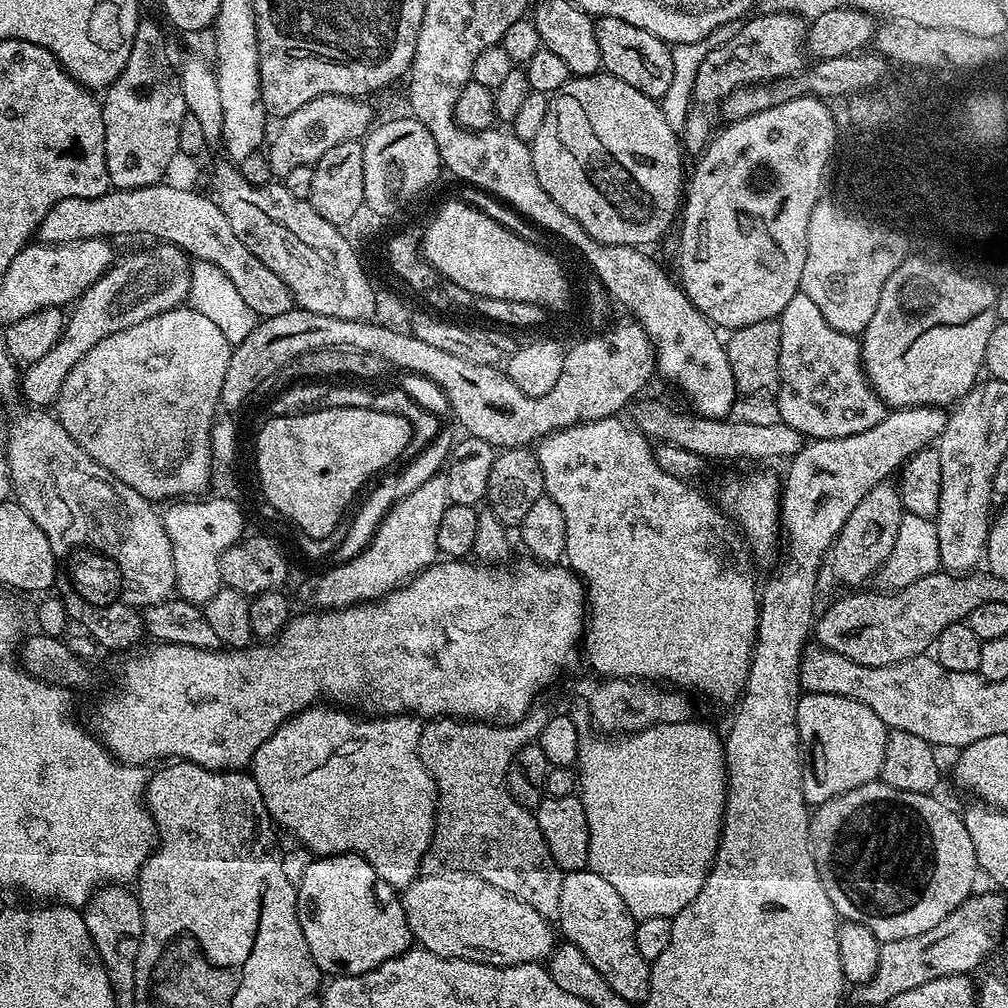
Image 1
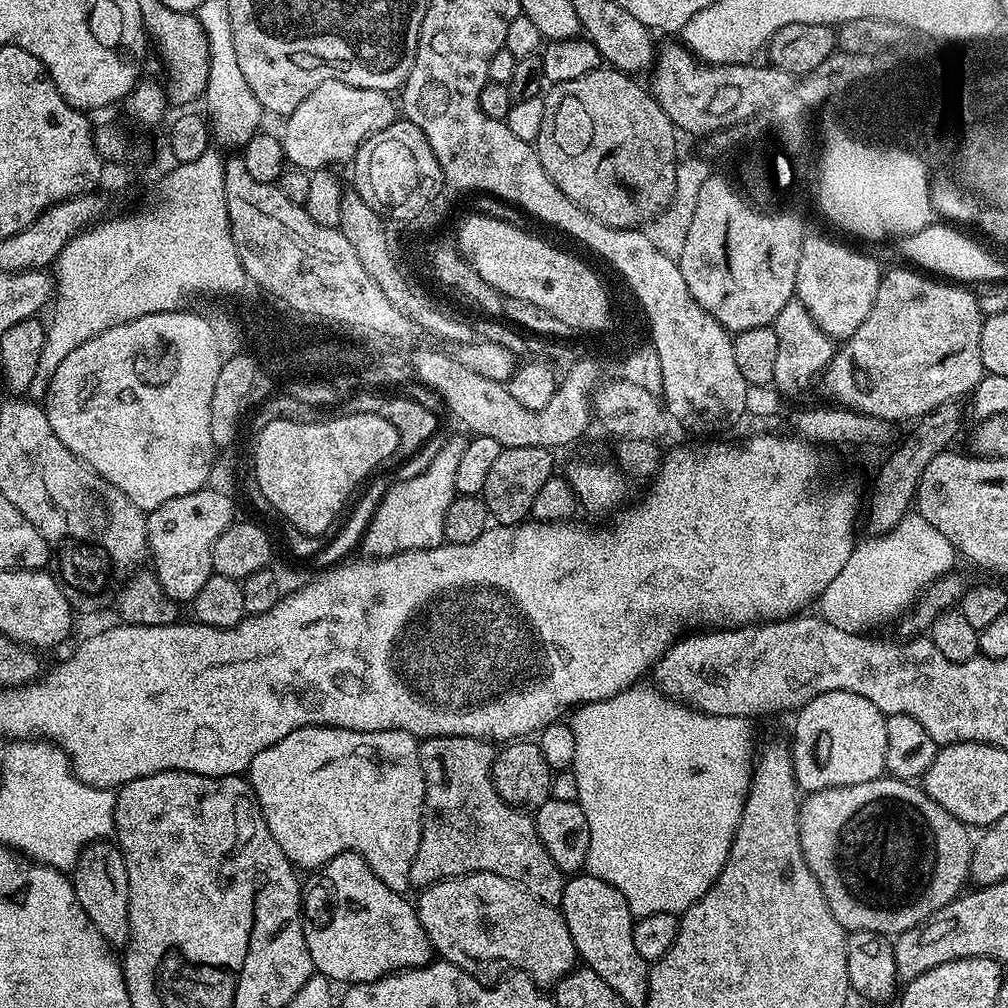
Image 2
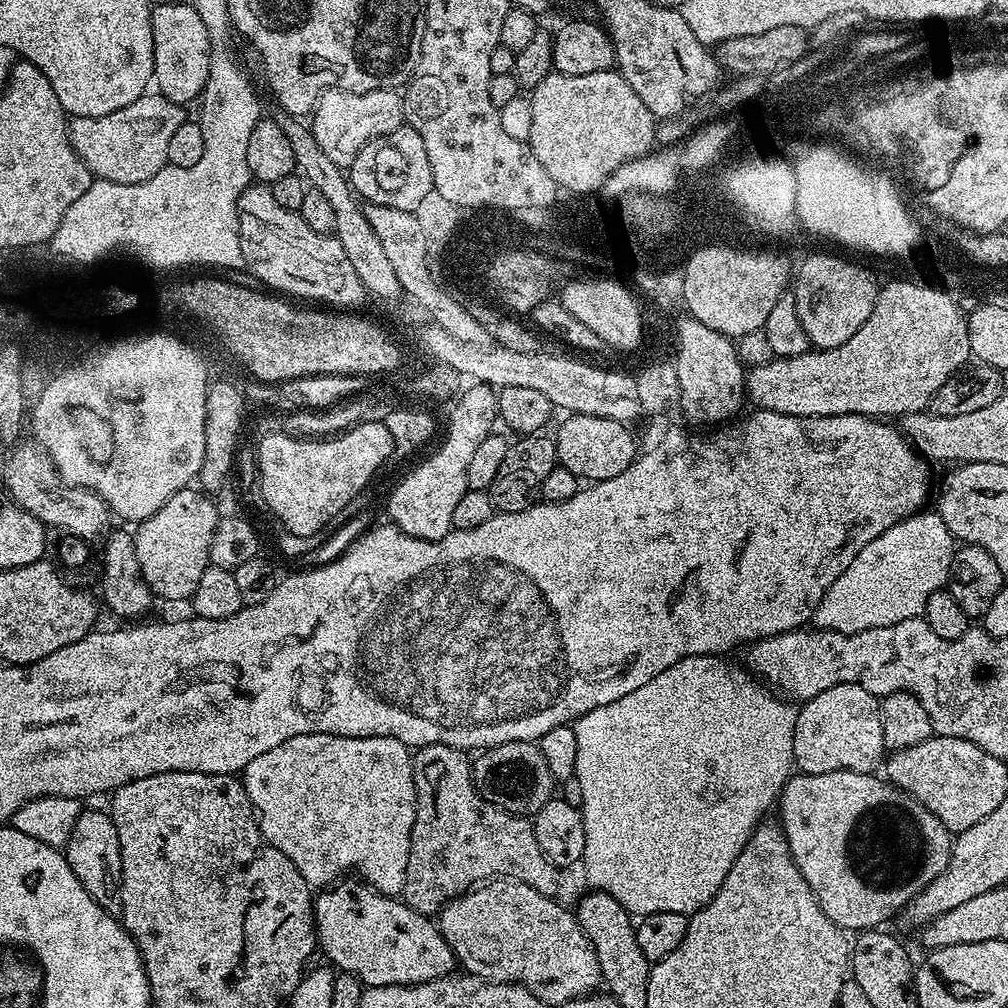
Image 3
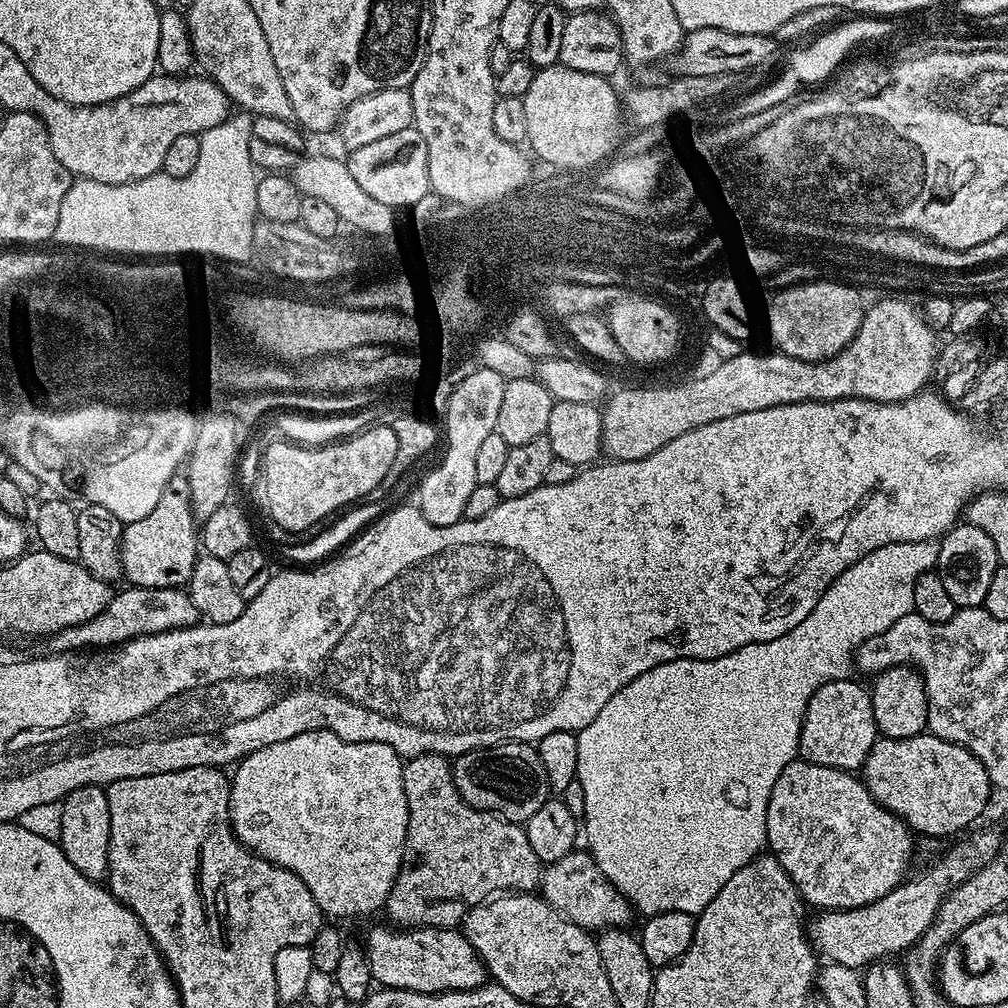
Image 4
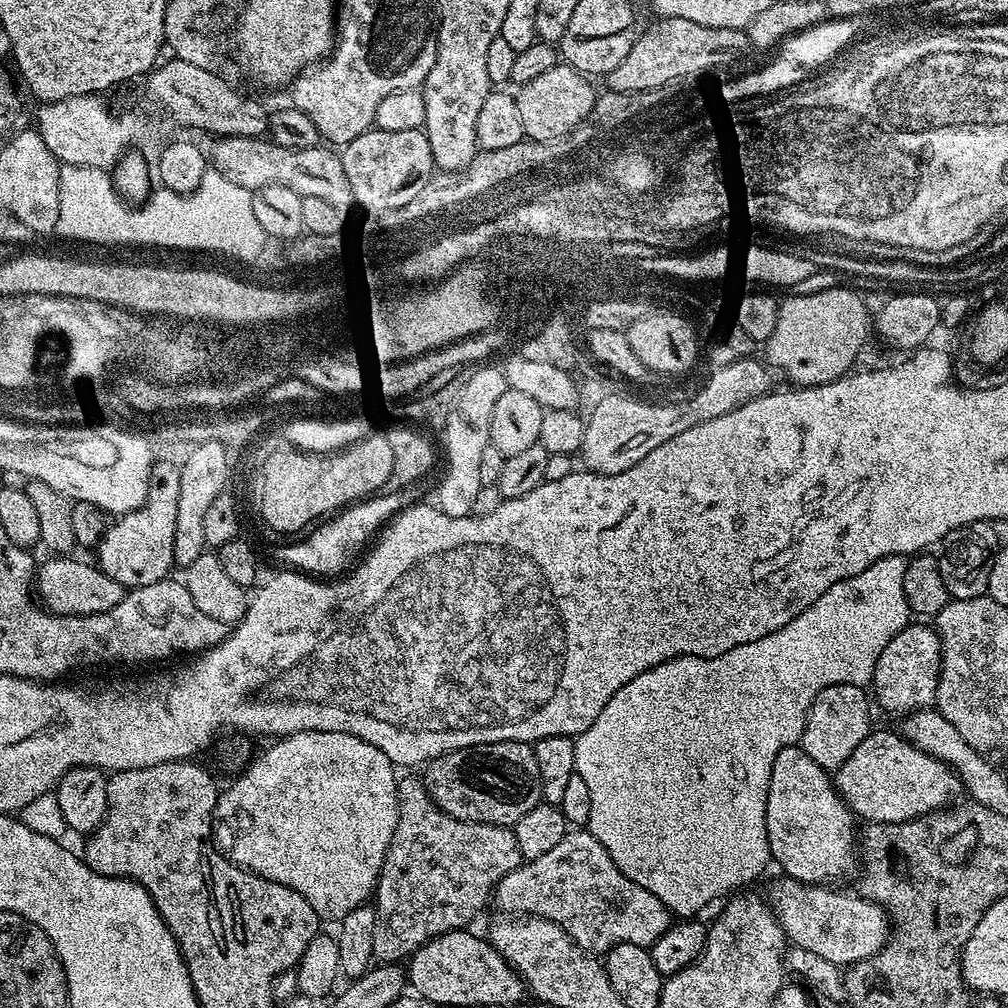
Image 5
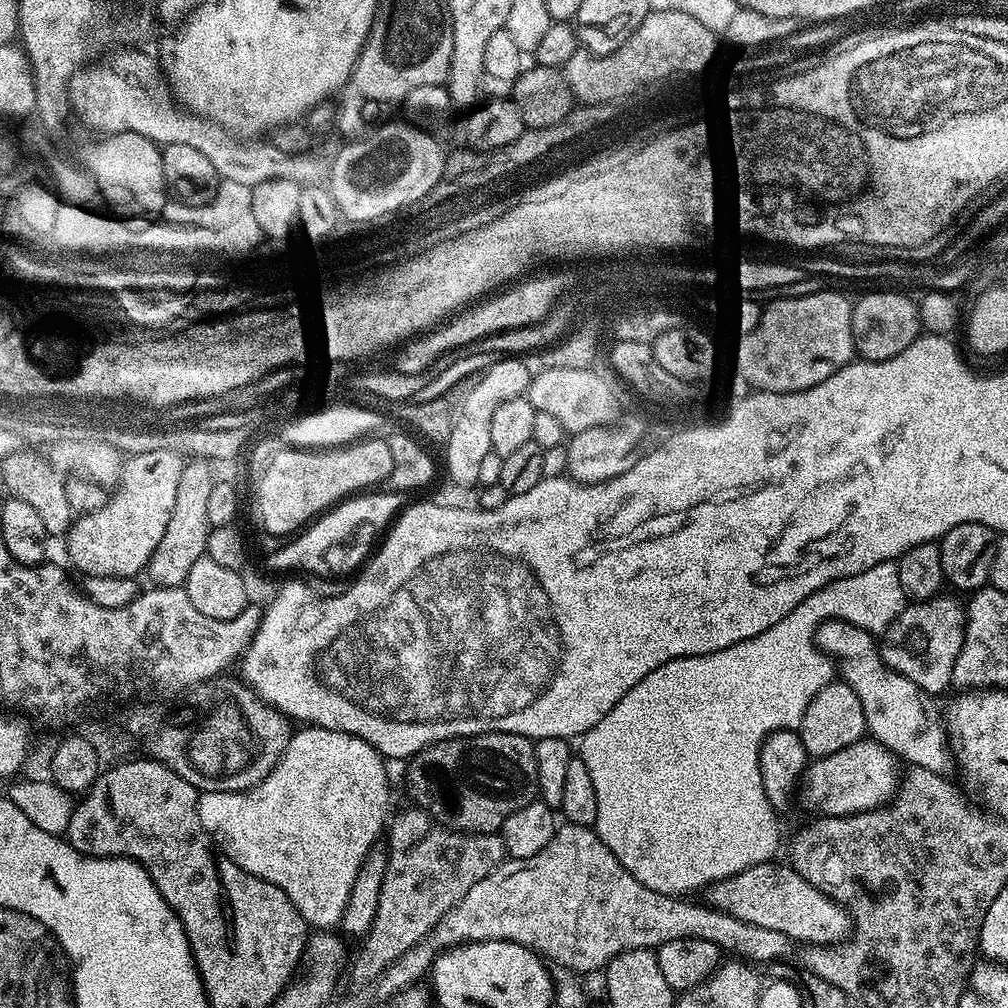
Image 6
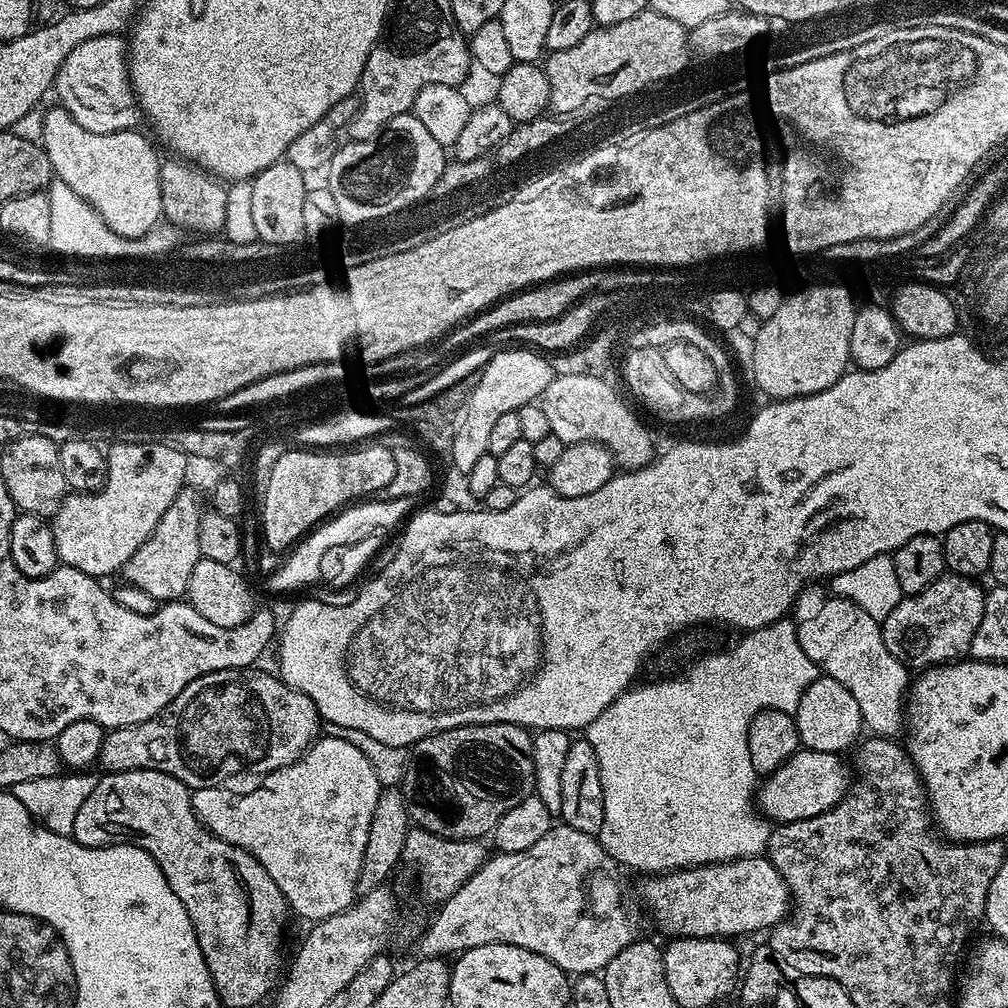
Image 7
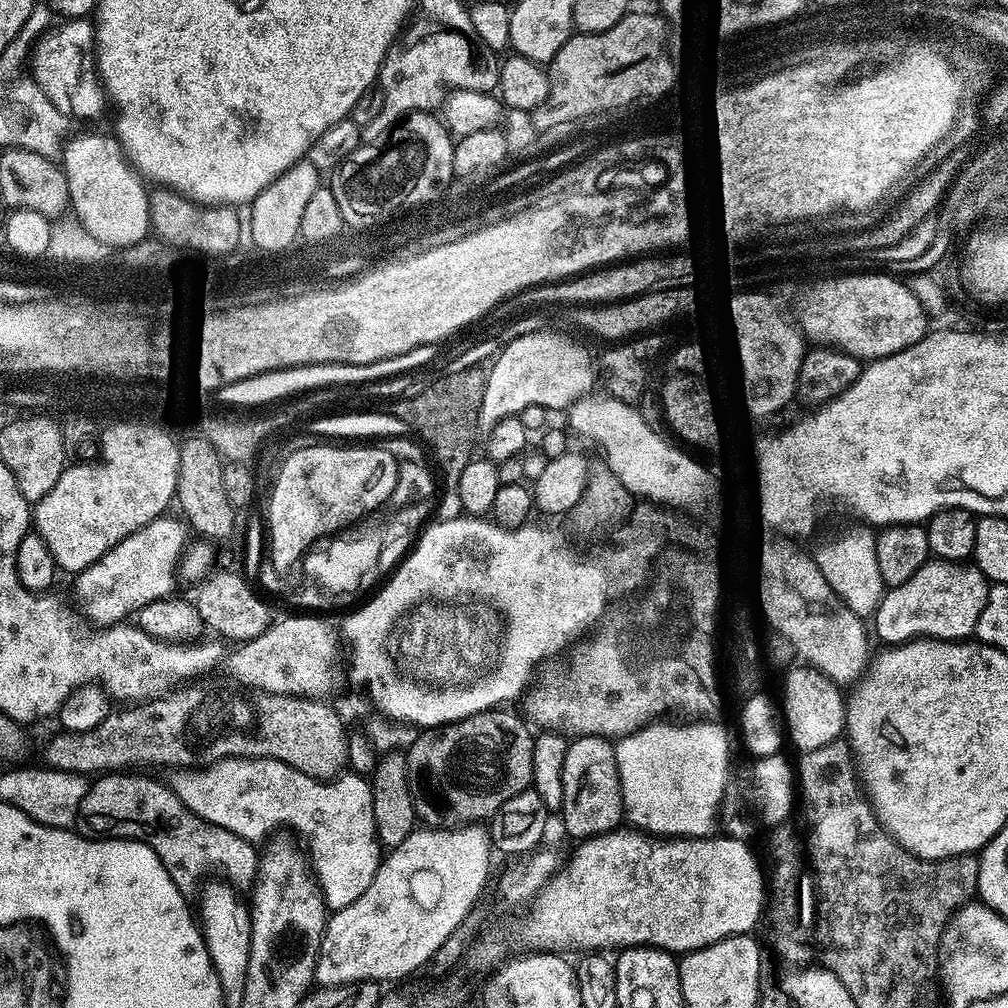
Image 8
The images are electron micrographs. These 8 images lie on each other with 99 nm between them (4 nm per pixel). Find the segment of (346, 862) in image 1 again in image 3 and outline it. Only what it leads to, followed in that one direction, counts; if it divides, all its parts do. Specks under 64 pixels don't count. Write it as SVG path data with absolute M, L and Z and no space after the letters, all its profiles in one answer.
M344 878L325 887L314 900L316 943L328 955L327 963L344 974L355 974L369 988L434 982L457 971L458 961L442 938L435 919L414 911L403 899L379 895L375 888L356 878Z

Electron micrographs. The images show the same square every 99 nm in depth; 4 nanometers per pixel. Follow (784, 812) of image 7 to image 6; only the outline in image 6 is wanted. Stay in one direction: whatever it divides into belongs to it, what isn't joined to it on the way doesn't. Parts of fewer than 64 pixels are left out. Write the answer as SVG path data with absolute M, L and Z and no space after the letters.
M861 738L850 746L838 750L829 756L817 756L804 769L804 775L798 785L799 799L804 799L821 817L853 816L859 812L869 812L890 804L896 795L902 779L902 764L897 756L871 738Z

